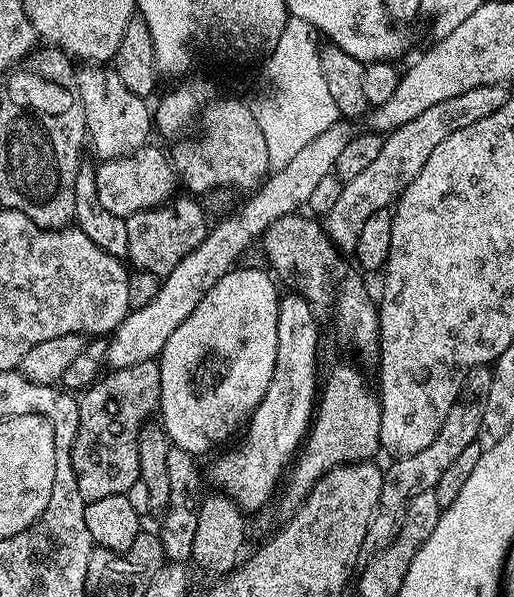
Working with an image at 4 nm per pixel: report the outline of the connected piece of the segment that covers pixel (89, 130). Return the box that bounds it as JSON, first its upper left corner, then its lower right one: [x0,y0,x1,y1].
[74,67,154,161]

